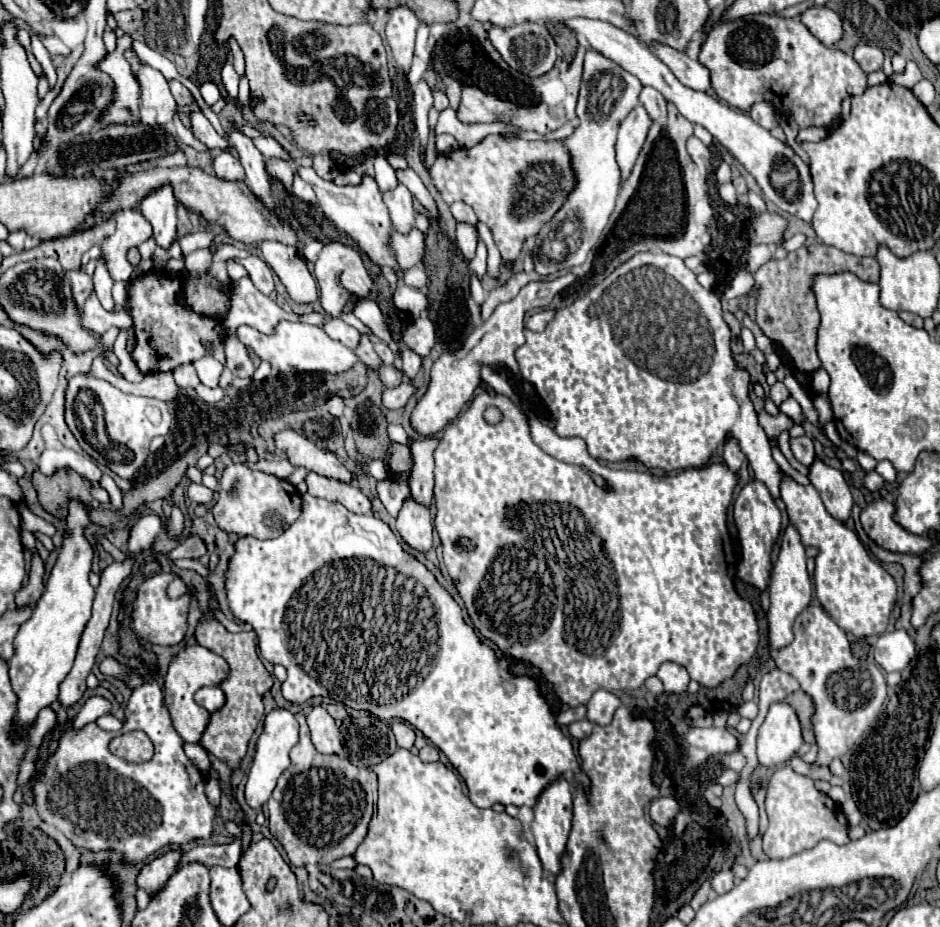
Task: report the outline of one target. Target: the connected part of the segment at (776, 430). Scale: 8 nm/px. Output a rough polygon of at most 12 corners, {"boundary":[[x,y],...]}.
{"boundary":[[758,415],[758,423],[769,438],[777,438],[794,427],[786,415]]}

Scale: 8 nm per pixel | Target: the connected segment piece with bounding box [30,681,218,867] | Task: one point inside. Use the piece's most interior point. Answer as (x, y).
(136, 808)

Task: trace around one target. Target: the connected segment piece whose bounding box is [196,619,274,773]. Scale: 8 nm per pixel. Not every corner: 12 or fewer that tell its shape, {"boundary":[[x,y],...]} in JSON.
{"boundary":[[200,619],[196,643],[230,665],[222,709],[200,745],[232,773],[264,717],[274,679],[254,631]]}

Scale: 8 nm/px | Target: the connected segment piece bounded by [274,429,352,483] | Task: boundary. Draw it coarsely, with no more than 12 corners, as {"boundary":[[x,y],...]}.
{"boundary":[[292,429],[274,437],[274,453],[328,479],[352,481],[334,453]]}

